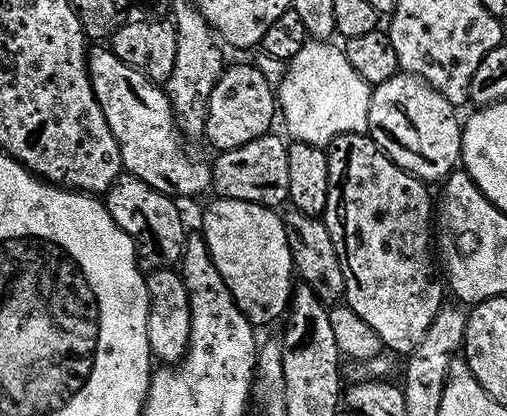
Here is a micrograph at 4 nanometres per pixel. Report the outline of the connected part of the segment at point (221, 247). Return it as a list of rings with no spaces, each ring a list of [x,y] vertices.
[[[221,198],[216,201],[205,210],[203,237],[219,276],[223,276],[223,284],[227,284],[235,304],[248,316],[254,327],[269,326],[281,317],[282,321],[290,309],[295,293],[295,267],[289,247],[289,230],[281,223],[281,214],[276,209],[269,209],[259,203],[240,202],[234,198]]]

